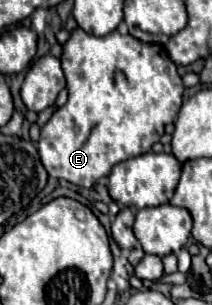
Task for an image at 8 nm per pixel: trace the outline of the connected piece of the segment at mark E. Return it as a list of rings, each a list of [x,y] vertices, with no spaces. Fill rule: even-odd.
[[[76,29],[64,43],[60,61],[68,81],[68,101],[42,127],[38,141],[40,161],[50,177],[66,179],[78,187],[90,187],[100,177],[106,177],[116,163],[148,153],[164,135],[164,127],[176,119],[176,113],[182,105],[184,87],[180,75],[176,73],[176,65],[170,61],[162,45],[140,43],[132,35],[120,35],[118,31],[106,37],[96,37]],[[116,71],[122,71],[126,77],[124,85],[120,87],[114,83]]]

